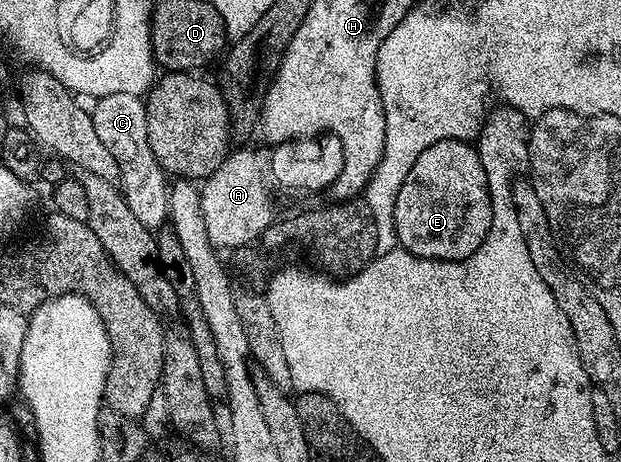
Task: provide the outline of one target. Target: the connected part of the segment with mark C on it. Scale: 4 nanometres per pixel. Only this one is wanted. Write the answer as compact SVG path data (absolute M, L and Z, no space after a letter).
M112 94L99 98L91 115L98 139L102 139L110 155L114 155L114 163L118 163L118 188L124 194L127 207L143 226L155 230L167 222L170 181L158 159L154 159L154 151L150 151L150 139L146 135L147 110L147 104L139 96Z

